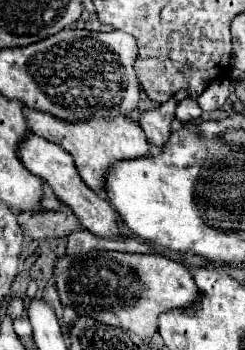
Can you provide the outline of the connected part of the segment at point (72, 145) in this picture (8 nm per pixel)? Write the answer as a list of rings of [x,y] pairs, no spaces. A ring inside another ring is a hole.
[[[24,106],[24,118],[32,134],[38,134],[62,146],[74,158],[76,170],[80,178],[84,180],[84,184],[100,196],[106,196],[104,194],[104,174],[112,162],[140,158],[144,154],[150,154],[148,138],[144,136],[142,128],[128,116],[90,118],[86,122],[62,122],[60,118],[54,118],[52,114],[46,114],[44,110],[28,110],[28,106]]]

